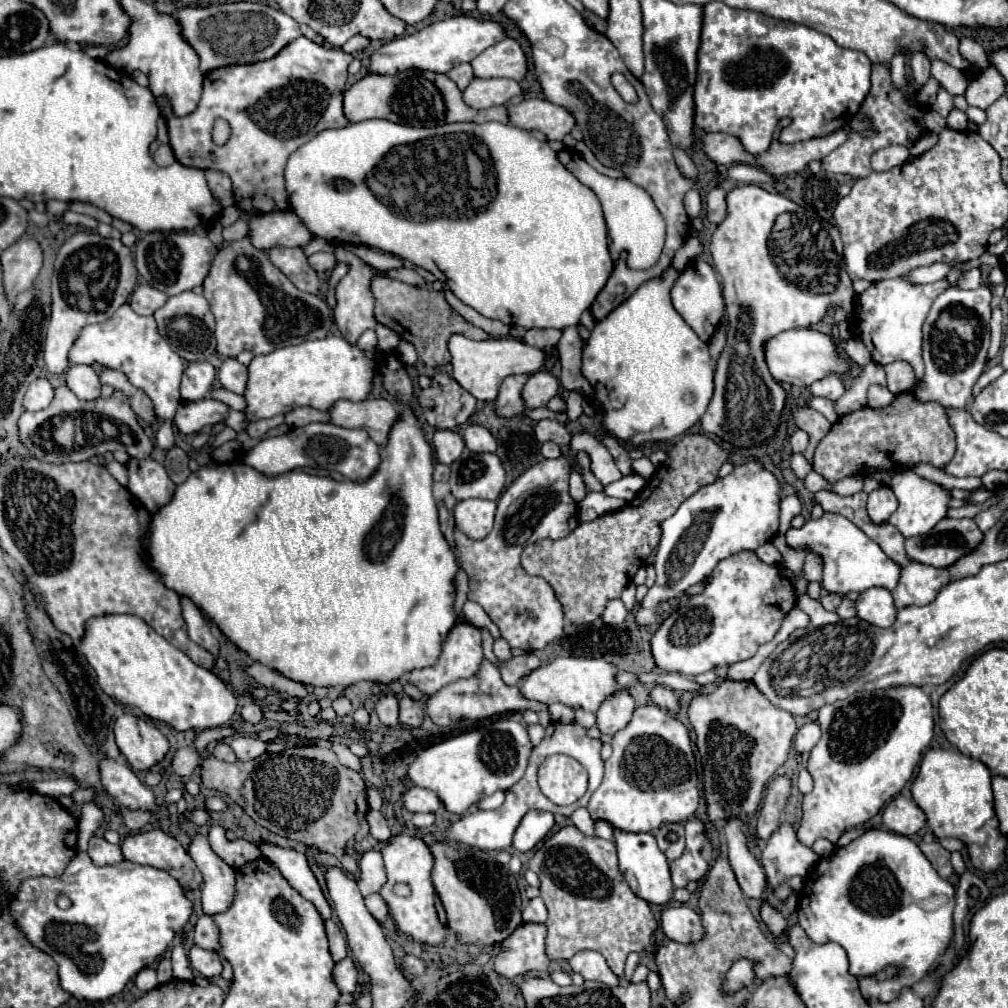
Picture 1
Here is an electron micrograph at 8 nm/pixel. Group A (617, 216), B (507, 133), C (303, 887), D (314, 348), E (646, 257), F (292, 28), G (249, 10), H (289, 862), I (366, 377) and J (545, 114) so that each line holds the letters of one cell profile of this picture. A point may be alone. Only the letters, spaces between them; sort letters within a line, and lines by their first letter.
A E
B
C H
D I
F G
J

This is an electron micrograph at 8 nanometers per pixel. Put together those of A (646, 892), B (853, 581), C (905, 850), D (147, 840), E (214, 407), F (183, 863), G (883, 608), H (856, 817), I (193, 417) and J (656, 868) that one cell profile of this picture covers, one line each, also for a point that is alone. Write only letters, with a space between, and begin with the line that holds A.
A J
B
C
D F
E I
G
H

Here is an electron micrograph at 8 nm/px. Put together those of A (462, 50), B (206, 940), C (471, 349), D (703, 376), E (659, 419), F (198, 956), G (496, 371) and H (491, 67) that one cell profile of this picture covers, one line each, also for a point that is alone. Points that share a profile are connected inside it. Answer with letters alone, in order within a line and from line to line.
A
B
C G
D E
F
H

